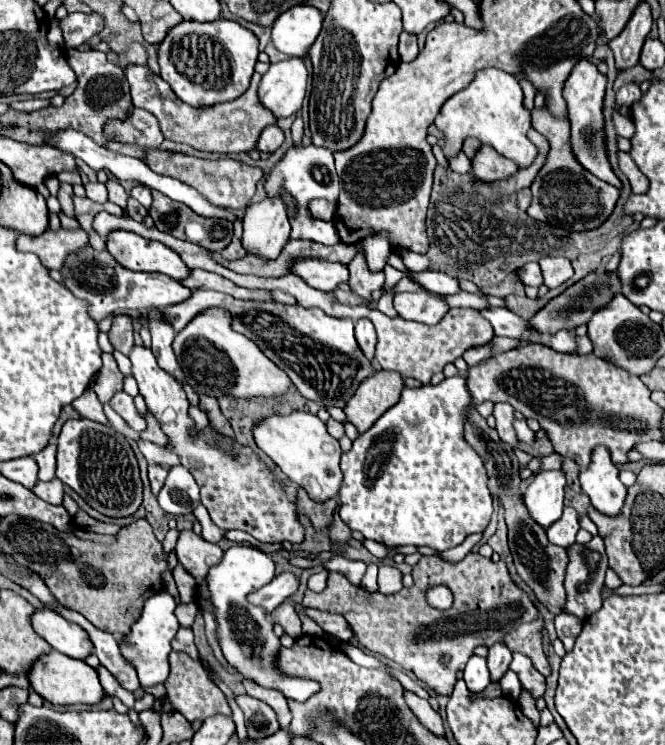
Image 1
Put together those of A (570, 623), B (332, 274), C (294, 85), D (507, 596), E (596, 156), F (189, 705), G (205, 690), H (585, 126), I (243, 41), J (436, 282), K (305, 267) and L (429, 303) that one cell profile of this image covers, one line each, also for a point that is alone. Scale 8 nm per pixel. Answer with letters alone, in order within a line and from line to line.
A
B K
C
D
E H
F G
I
J
L

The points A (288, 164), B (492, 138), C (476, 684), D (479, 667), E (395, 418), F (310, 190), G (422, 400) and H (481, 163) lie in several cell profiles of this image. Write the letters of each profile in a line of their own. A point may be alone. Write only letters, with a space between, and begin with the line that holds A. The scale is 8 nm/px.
A F
B
C D
E G
H

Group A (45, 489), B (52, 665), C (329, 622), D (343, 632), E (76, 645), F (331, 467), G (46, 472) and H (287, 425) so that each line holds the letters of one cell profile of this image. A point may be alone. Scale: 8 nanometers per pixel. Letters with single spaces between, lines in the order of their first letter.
A
B
C D
E
F H
G

